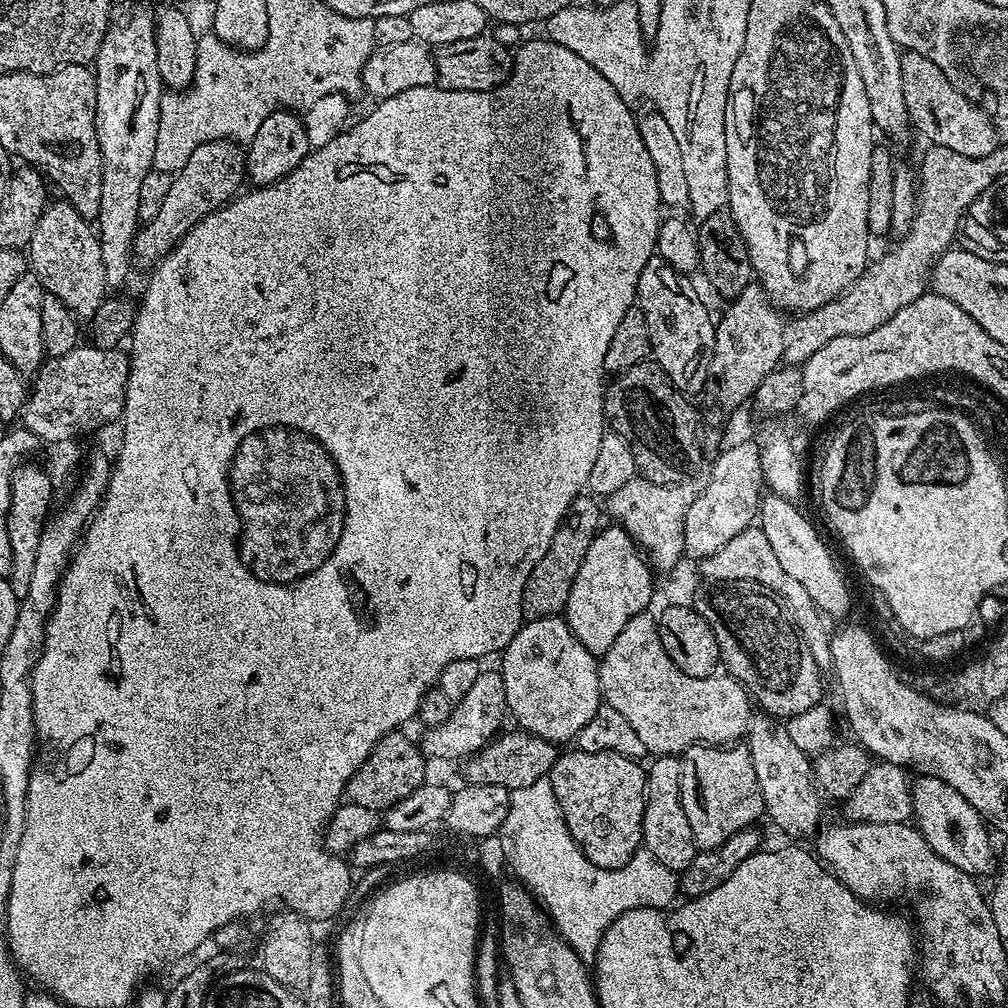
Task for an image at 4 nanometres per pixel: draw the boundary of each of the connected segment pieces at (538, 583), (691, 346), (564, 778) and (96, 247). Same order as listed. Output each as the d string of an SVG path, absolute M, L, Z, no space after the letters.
M591 494L578 495L574 502L570 502L558 530L554 530L554 538L550 538L550 550L542 554L542 562L538 562L538 566L530 570L530 578L526 578L522 606L528 620L563 613L570 598L570 586L574 586L574 578L578 574L578 566L582 566L582 558L586 558L586 550L590 550L590 542L601 530L600 512L602 516L601 501Z
M653 255L646 266L642 266L642 274L638 278L638 290L636 291L636 304L646 314L646 330L650 330L650 346L652 347L651 359L667 374L670 382L679 392L689 398L695 397L695 392L704 388L704 383L709 383L708 368L712 364L714 354L714 342L716 341L716 320L708 313L706 305L700 301L696 288L691 284L685 273L674 270L670 262L663 260L661 256Z
M571 750L557 755L552 766L550 779L558 798L558 806L564 815L566 826L576 845L594 862L603 868L621 868L642 848L642 818L644 817L644 777L646 768L640 760L613 752L581 752Z
M67 200L51 201L45 205L38 222L35 224L34 234L27 249L28 264L42 282L45 291L56 298L72 312L77 319L90 320L96 315L101 304L108 296L106 270L103 269L101 242L93 225L82 218Z

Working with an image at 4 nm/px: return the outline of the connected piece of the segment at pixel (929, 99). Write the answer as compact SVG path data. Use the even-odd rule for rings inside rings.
M901 51L902 62L902 98L906 98L906 110L913 129L916 128L925 136L928 144L946 146L946 150L955 150L958 154L966 154L966 158L982 158L998 147L996 127L980 105L974 103L962 90L958 90L926 58L917 52Z

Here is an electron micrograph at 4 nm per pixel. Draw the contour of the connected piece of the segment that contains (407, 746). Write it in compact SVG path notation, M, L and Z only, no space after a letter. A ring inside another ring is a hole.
M397 730L386 734L374 746L374 750L358 766L358 770L348 779L346 796L351 803L366 806L366 810L383 813L394 802L402 802L409 794L414 794L418 786L426 783L424 764L426 757L420 751L420 745L415 739L407 736L407 731Z

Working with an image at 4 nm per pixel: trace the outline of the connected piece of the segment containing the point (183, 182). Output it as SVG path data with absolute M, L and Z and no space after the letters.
M207 140L186 158L186 166L171 177L168 193L160 204L160 209L152 216L148 225L141 227L132 239L132 255L135 263L145 270L160 263L161 258L170 254L174 246L198 222L202 222L211 212L224 207L241 191L248 175L246 152L234 140Z

